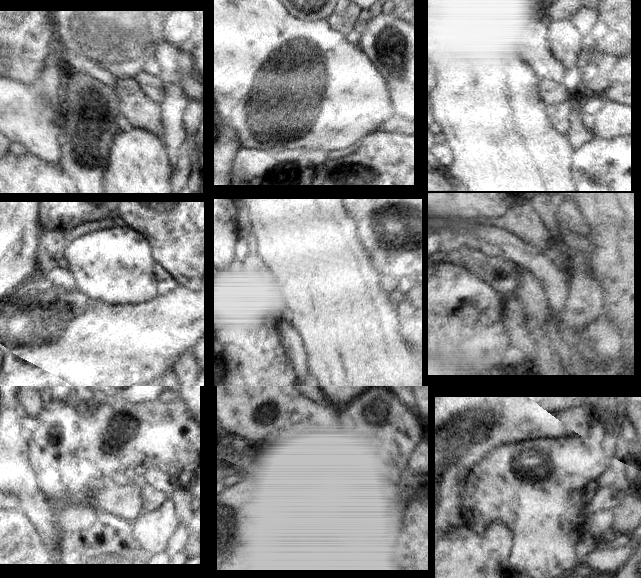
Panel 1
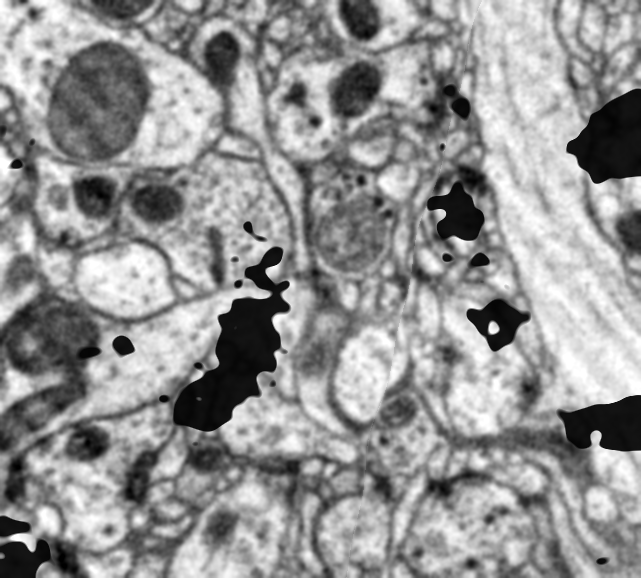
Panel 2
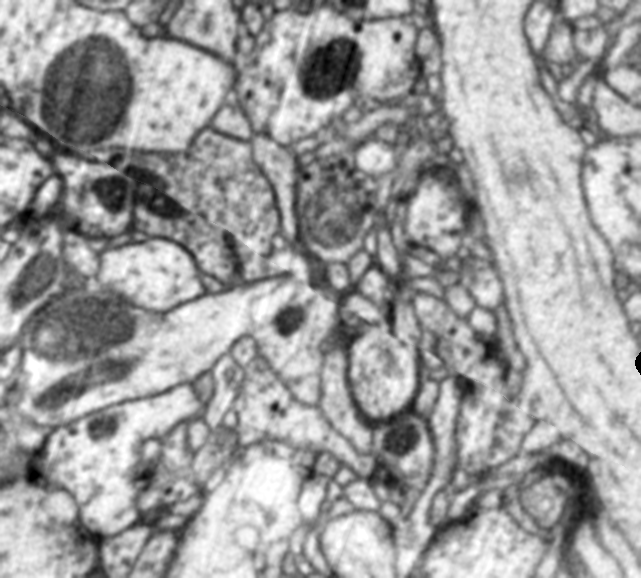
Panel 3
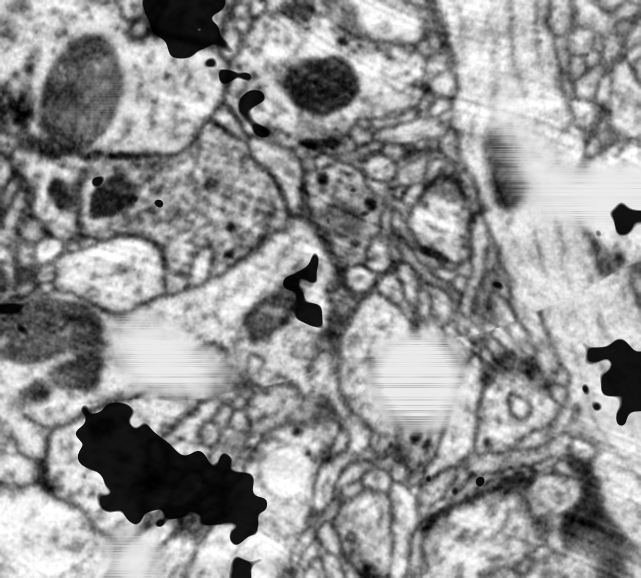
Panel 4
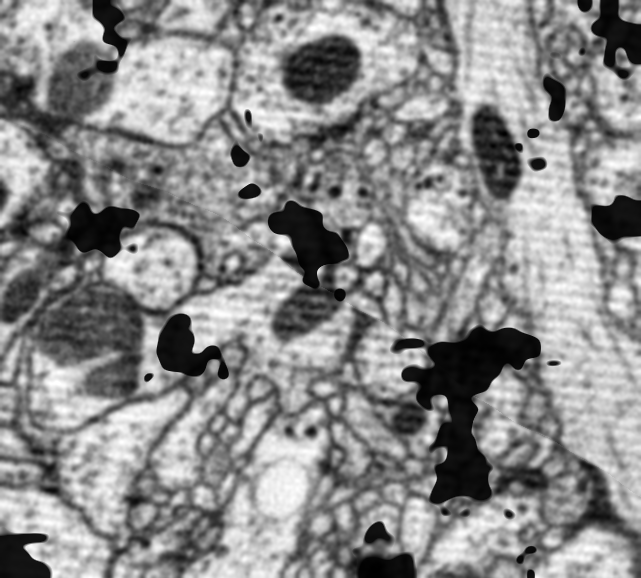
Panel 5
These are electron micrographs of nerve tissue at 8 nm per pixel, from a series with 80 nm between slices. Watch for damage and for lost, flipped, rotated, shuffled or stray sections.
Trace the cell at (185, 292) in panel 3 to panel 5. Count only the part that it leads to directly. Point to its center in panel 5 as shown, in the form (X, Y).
(159, 267)

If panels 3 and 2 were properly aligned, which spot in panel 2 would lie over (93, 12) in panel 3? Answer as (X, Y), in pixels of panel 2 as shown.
(107, 22)

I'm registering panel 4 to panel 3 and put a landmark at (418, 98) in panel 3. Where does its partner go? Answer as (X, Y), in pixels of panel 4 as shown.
(424, 118)

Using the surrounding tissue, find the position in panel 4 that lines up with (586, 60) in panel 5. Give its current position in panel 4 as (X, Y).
(604, 61)

